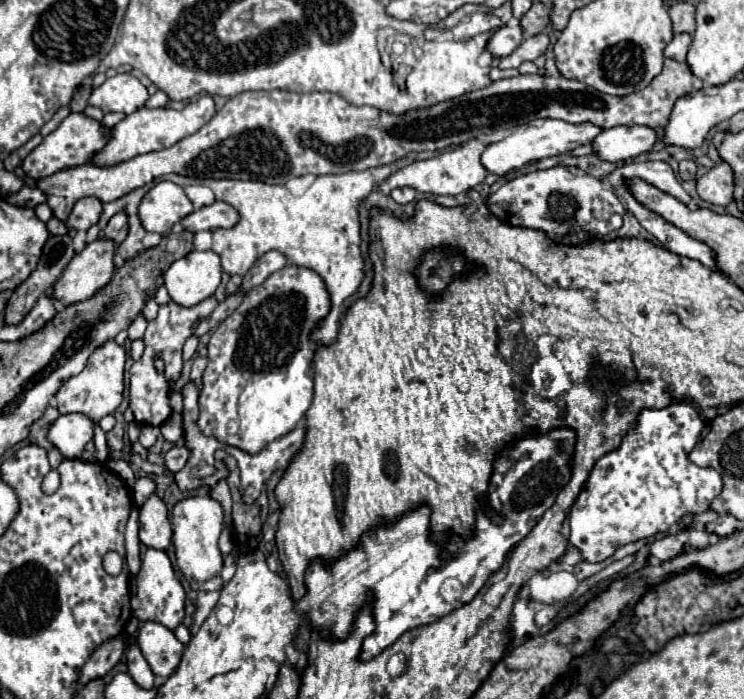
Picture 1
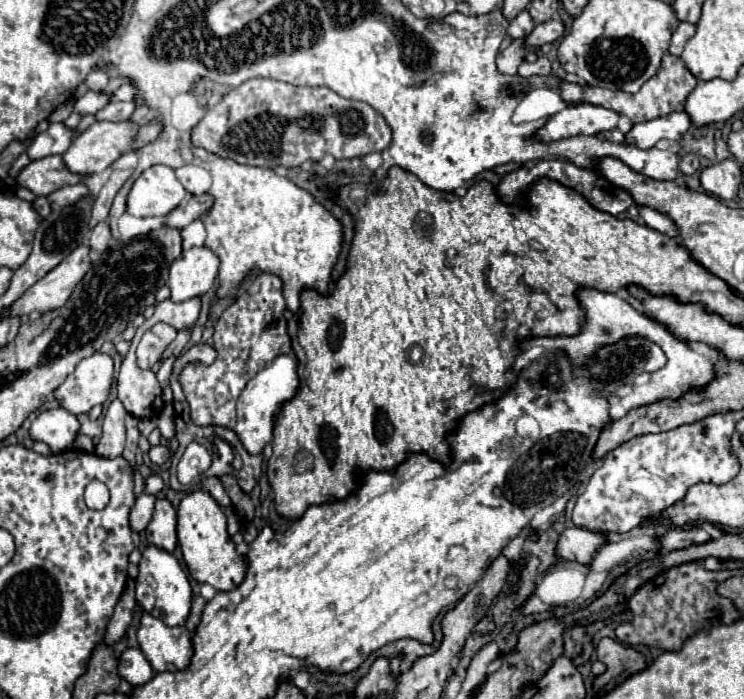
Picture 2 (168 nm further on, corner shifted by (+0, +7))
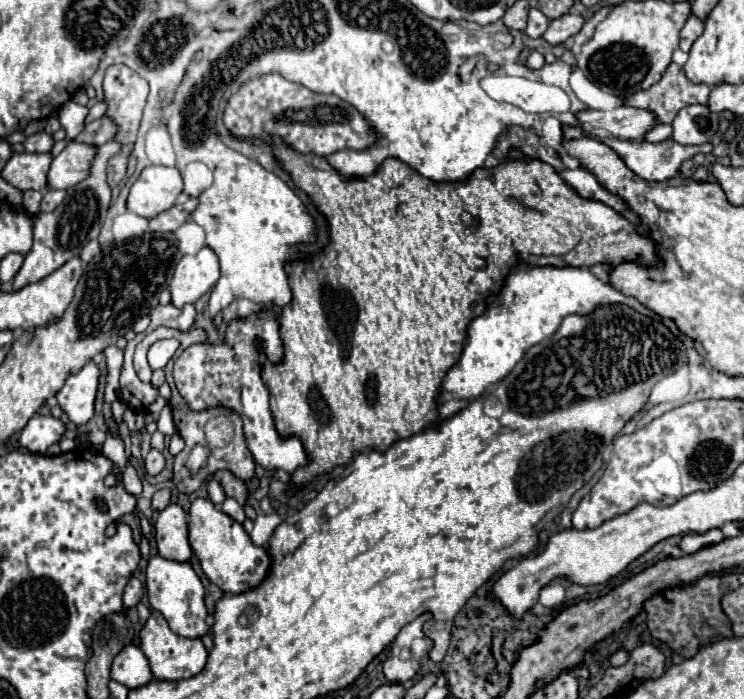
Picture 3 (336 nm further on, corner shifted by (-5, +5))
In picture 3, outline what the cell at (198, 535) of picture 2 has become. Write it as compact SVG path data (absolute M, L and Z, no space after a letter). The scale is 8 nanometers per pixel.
M197 498L191 502L189 510L189 544L197 556L205 576L217 584L223 592L239 594L255 588L267 574L269 554L265 548L253 546L249 534L239 522L235 522L225 512L217 510L211 500Z

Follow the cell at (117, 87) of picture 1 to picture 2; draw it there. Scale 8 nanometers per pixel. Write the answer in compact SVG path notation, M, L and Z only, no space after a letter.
M88 90L80 100L76 100L76 104L74 104L74 112L78 112L80 116L96 114L96 112L98 112L100 108L104 108L108 102L110 102L110 96Z

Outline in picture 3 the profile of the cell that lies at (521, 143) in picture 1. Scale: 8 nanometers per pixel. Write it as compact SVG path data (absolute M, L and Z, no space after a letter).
M619 106L609 112L581 110L575 114L581 124L591 124L593 128L605 128L609 134L621 140L639 140L649 132L657 120L649 110L639 110L631 106Z

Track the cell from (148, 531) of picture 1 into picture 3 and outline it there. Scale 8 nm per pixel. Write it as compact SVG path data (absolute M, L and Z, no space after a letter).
M169 504L159 512L155 522L155 540L163 558L177 562L187 562L191 558L193 552L187 542L187 518L179 504Z

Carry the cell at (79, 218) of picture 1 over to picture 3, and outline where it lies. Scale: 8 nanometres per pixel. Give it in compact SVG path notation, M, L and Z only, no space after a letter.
M47 190L41 202L43 212L53 212L63 202L63 198L65 198L65 190Z

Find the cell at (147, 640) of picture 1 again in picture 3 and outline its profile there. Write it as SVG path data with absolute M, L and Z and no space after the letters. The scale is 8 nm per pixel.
M151 612L147 624L141 630L141 650L145 652L153 678L157 680L185 680L197 676L207 662L207 650L199 638L183 638L177 636L165 622L165 618L159 612Z

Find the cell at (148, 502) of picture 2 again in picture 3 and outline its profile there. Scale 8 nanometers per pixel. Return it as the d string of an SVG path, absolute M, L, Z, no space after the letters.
M157 490L153 494L153 498L151 498L151 508L157 510L157 512L161 512L169 504L169 498L171 498L171 492L169 490Z

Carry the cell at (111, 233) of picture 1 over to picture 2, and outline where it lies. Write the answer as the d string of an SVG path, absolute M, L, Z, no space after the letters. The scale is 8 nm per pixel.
M106 222L98 224L96 228L92 228L90 242L88 242L88 248L90 248L92 252L102 252L102 250L106 250L108 242L110 242L110 228L108 228Z

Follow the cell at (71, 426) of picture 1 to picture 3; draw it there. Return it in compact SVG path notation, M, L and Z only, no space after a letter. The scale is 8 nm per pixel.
M37 414L23 428L19 442L21 446L37 454L43 454L51 444L59 444L61 452L65 453L76 448L74 440L65 438L65 432L67 432L67 426L61 420L53 416Z

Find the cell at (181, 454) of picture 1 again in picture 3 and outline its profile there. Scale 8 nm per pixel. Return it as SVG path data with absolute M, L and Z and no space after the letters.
M153 448L145 458L145 468L147 468L147 474L157 476L165 468L165 456Z

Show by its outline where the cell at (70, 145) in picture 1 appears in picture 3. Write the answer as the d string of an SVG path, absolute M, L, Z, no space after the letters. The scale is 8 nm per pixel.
M47 132L31 134L31 136L27 136L27 140L23 142L23 146L25 146L27 152L51 152L53 144L55 144L55 140L53 140L53 136L47 134Z

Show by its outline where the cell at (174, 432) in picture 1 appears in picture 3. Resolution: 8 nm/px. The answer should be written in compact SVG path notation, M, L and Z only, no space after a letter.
M165 406L159 414L159 420L157 420L157 426L159 430L165 434L165 436L173 436L177 434L177 428L173 424L173 416L171 416L171 406Z

